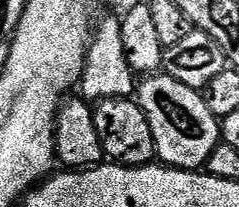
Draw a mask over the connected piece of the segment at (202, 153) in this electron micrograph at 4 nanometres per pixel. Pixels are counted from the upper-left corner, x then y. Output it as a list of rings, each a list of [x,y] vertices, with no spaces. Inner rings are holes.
[[[150,74],[137,85],[136,99],[152,126],[152,138],[156,142],[157,159],[167,168],[182,168],[186,172],[205,169],[208,158],[222,140],[219,117],[212,114],[205,95],[184,82],[165,74]]]

